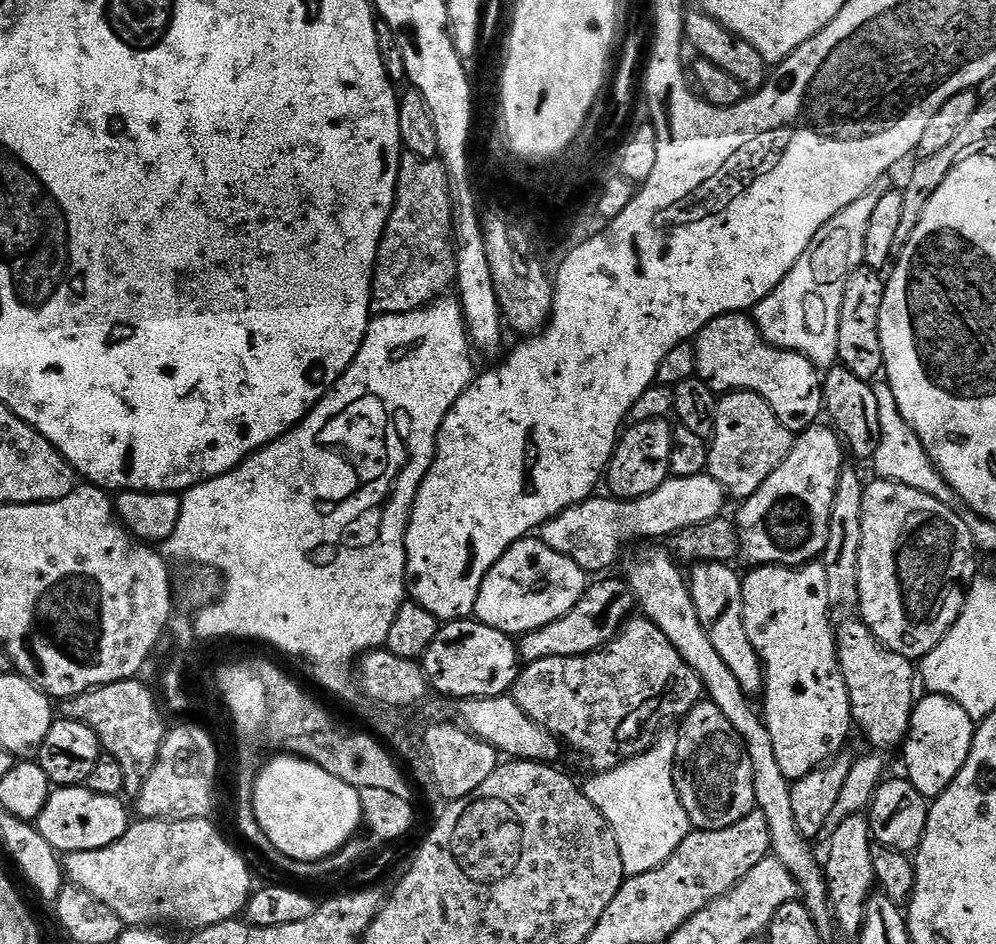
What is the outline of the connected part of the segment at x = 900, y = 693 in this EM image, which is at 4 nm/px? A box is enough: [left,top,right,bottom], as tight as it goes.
[834,618,918,750]

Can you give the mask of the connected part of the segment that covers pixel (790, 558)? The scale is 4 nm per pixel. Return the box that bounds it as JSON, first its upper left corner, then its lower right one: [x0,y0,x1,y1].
[734,422,846,568]

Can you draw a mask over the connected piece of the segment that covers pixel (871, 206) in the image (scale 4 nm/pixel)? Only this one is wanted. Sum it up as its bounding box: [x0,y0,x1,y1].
[754,182,889,370]

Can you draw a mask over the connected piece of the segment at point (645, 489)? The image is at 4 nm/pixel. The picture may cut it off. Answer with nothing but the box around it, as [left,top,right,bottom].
[606,419,673,500]

